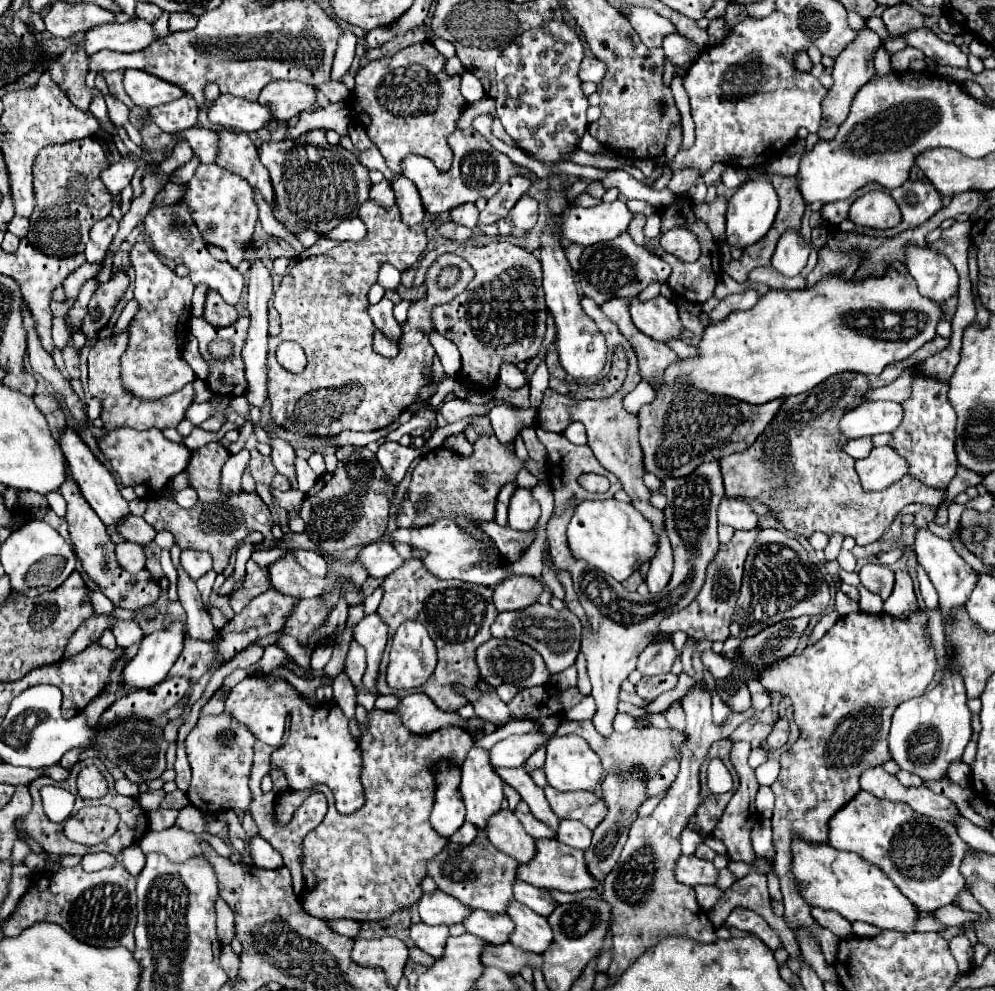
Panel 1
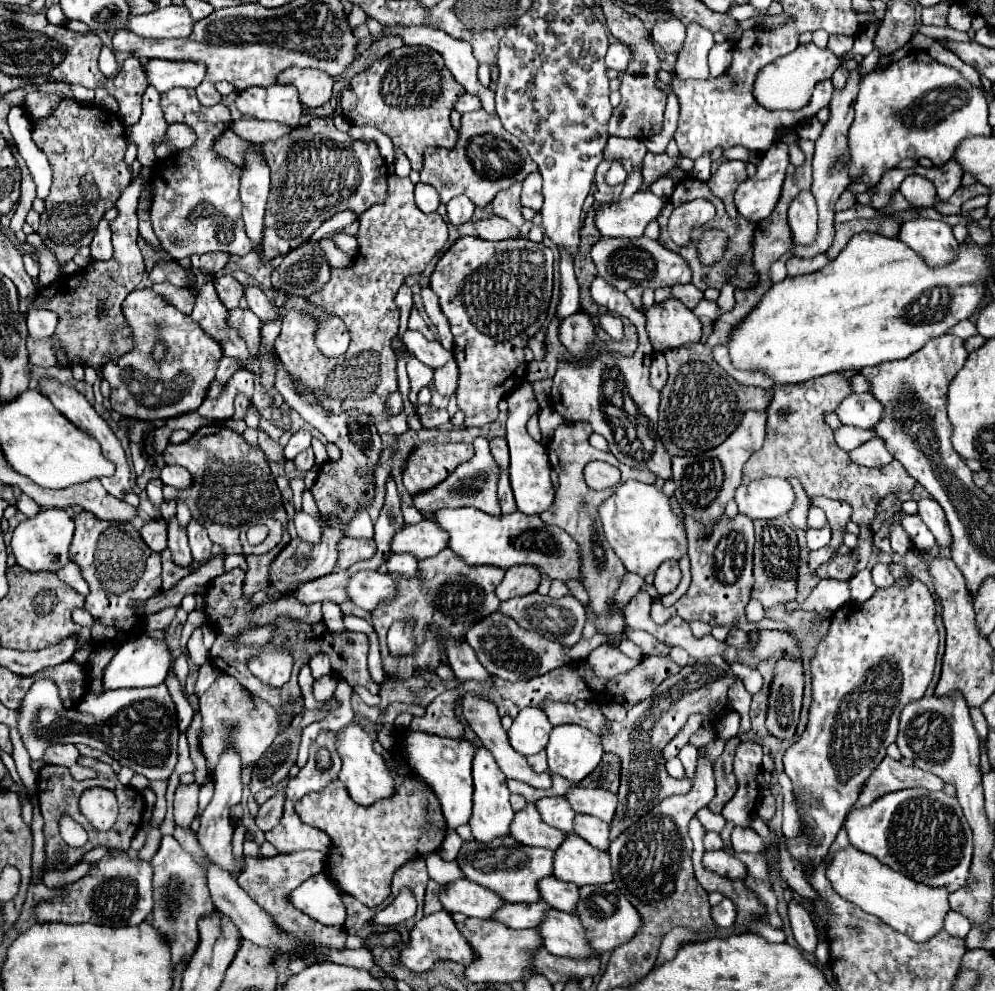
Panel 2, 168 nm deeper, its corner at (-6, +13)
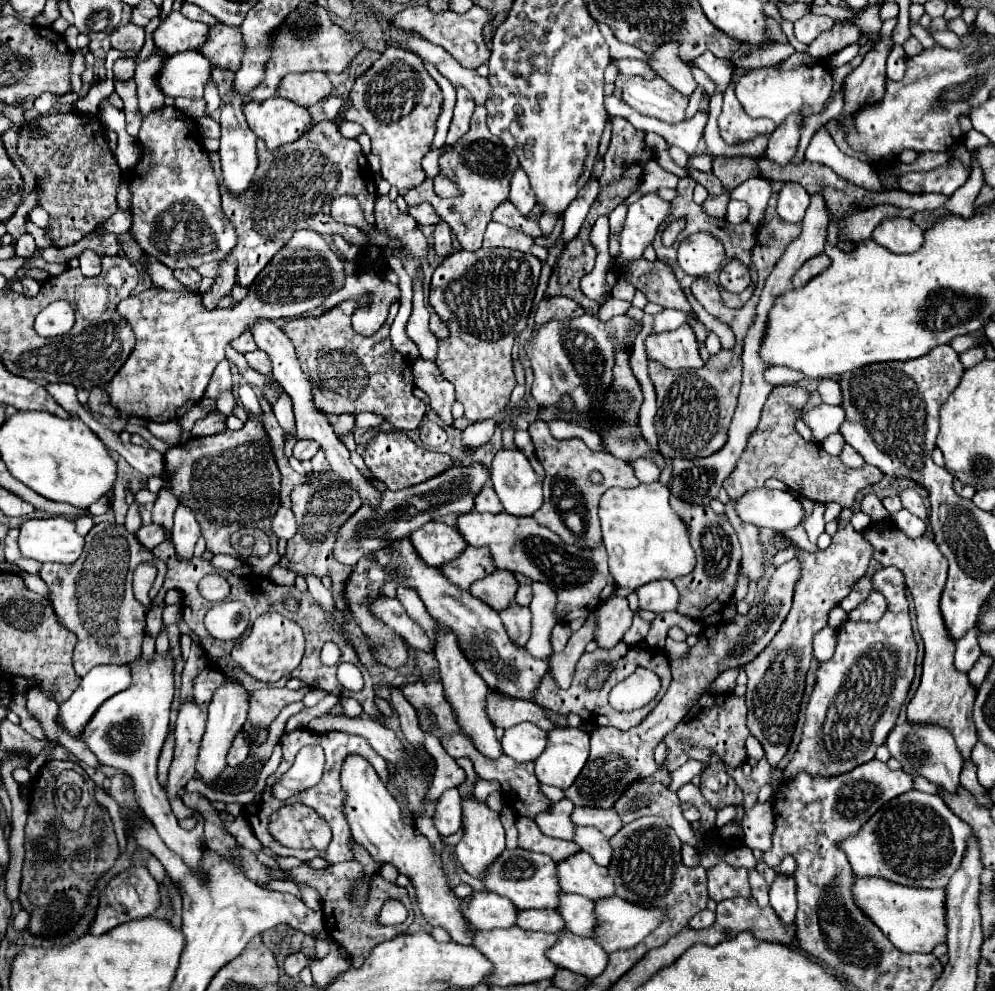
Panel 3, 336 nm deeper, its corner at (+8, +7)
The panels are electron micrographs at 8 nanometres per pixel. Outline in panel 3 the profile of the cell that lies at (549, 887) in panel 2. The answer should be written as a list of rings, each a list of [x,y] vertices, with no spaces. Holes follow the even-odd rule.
[[[562,893],[558,909],[560,909],[560,915],[564,915],[566,927],[574,935],[592,939],[594,929],[596,929],[596,915],[594,915],[594,903],[590,899]]]

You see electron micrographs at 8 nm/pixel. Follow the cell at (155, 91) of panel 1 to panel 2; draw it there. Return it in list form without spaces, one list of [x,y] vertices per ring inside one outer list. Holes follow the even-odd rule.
[[[150,59],[144,65],[144,73],[158,93],[166,93],[174,87],[198,87],[206,75],[206,67],[200,63]]]

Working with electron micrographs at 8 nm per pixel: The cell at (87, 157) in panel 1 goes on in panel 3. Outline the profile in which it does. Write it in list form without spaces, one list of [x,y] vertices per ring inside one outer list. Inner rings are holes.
[[[56,113],[34,119],[34,123],[42,125],[48,135],[34,139],[30,135],[30,127],[24,125],[20,133],[18,153],[22,155],[24,163],[34,173],[38,173],[40,207],[50,213],[50,239],[56,247],[74,245],[116,213],[120,169],[114,155],[110,153],[108,141],[104,137],[104,125],[98,117],[84,117],[80,113]]]

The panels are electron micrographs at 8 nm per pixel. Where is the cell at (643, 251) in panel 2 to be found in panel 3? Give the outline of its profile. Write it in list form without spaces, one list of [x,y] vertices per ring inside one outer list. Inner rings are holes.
[[[638,259],[626,269],[616,267],[616,273],[620,277],[626,277],[636,289],[640,289],[648,297],[648,301],[658,303],[664,309],[684,311],[688,315],[688,325],[692,327],[698,343],[706,341],[710,331],[704,327],[704,323],[700,319],[694,317],[692,307],[680,287],[680,283],[676,281],[672,269],[666,263],[662,263],[662,261],[650,263],[646,259]]]

